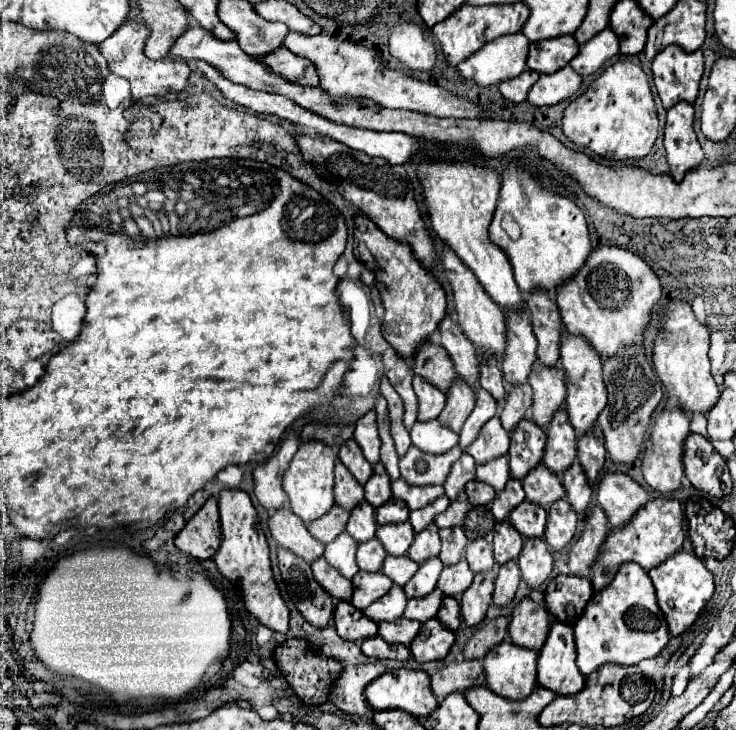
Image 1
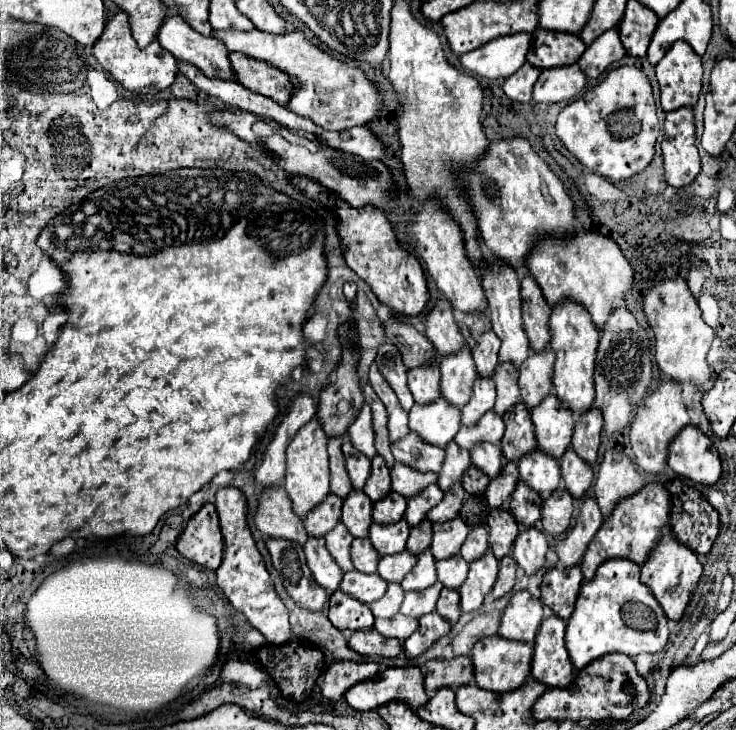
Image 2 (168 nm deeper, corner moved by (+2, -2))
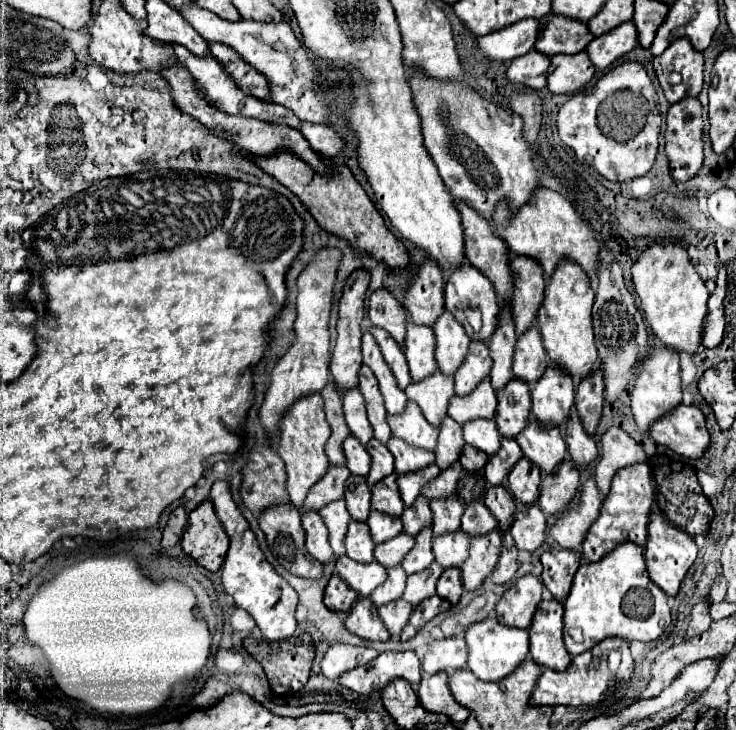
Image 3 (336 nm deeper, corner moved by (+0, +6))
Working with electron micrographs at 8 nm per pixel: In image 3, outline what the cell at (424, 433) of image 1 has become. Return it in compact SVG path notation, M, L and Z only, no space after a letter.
M440 372L432 374L424 382L412 382L406 390L408 400L416 402L424 414L424 418L432 426L440 426L448 416L448 404L454 396L454 378L448 378Z

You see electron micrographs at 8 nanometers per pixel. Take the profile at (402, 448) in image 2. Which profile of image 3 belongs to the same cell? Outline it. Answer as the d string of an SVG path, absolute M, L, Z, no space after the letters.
M408 402L404 414L388 416L388 424L392 428L392 436L404 440L406 444L412 444L430 452L436 450L438 428L426 422L426 418L420 414L420 408L414 402Z

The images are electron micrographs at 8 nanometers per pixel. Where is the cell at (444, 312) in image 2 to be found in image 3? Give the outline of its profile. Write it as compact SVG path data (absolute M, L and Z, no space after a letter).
M424 262L414 278L412 288L404 296L404 306L414 324L434 326L440 314L444 314L444 286L442 270L434 262Z

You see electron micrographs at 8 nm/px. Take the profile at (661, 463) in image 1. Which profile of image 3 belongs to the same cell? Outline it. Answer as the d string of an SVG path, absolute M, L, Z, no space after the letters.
M656 348L642 362L642 370L638 374L638 380L636 380L634 392L632 392L632 414L634 414L640 434L650 436L650 426L680 404L682 404L682 386L680 386L678 354L668 348L664 348L664 350Z

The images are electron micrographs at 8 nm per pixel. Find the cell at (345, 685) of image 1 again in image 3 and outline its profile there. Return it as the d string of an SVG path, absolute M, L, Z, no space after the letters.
M332 644L322 658L322 674L328 680L338 680L344 672L370 664L378 656L378 650L366 646Z

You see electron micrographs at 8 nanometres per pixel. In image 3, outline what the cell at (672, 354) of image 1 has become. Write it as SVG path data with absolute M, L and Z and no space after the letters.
M658 242L648 246L632 266L632 282L640 296L640 308L656 338L670 350L696 354L702 346L704 322L708 316L708 290L690 264L686 250L676 244Z

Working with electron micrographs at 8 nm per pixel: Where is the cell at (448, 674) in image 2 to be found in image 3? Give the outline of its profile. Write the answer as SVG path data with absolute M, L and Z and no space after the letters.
M464 636L458 638L444 638L438 642L432 642L424 660L422 660L422 670L426 674L436 674L436 672L456 672L466 668L468 660L468 646Z

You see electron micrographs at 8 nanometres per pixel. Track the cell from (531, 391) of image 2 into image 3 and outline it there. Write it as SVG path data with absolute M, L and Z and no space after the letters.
M534 326L526 334L518 336L514 364L512 364L514 376L522 382L528 382L528 386L534 386L538 378L542 378L548 366L550 362L548 362L544 344L542 344L540 330Z

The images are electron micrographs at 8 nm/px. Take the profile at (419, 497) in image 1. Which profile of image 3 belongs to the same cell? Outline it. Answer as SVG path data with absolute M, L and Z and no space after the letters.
M390 438L388 450L394 456L394 472L398 476L418 472L434 462L434 454L428 450L420 450L416 446L408 446L406 442L400 442L398 438Z

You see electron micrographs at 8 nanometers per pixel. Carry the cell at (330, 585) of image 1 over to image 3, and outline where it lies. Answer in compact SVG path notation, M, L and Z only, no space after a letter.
M318 512L304 514L302 526L306 530L306 548L312 558L316 558L322 564L328 564L332 558L332 548L328 542L328 528L324 526Z

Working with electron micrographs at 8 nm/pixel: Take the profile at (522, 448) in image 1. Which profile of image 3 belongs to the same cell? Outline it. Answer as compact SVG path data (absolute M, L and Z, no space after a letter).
M514 378L498 392L496 424L502 438L516 438L530 422L530 388Z

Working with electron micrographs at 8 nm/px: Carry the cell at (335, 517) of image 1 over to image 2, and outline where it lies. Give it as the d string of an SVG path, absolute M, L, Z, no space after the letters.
M328 494L310 514L304 518L306 532L310 536L324 536L330 532L338 522L340 522L340 510L342 510L342 500L336 494Z

